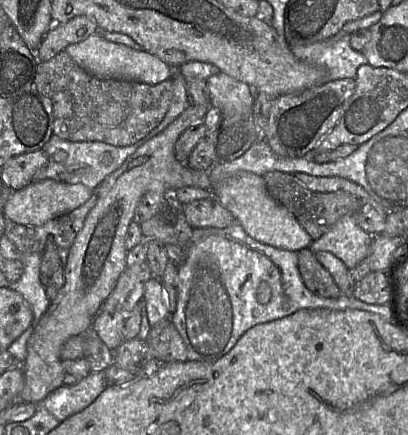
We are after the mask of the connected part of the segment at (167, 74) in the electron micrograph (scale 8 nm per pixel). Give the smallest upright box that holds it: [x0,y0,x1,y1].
[65,32,174,85]

